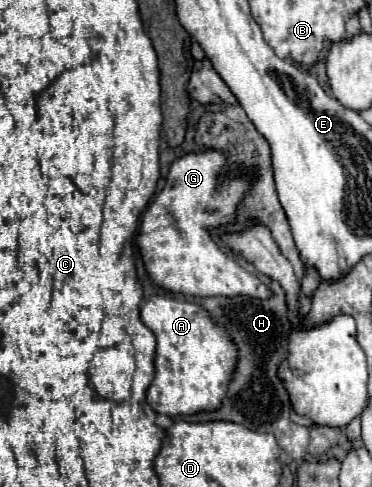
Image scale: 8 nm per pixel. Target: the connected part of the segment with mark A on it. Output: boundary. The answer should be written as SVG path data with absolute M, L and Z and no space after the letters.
M162 295L150 297L140 307L140 319L156 335L156 373L146 391L146 401L152 409L174 417L218 407L222 395L226 395L226 383L230 383L238 357L238 349L230 343L226 331L210 323L206 311L196 303Z

